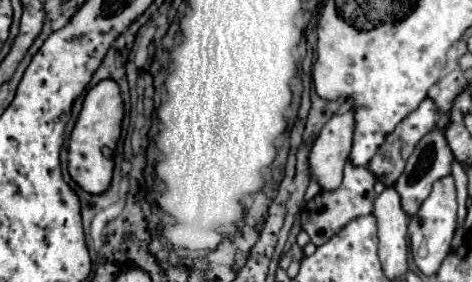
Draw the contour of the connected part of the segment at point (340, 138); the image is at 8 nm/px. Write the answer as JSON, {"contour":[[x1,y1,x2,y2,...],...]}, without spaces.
{"contour":[[353,109,331,117,321,129,311,155,311,177,319,181,321,189,337,189,343,177,343,165,349,159,355,131]]}

